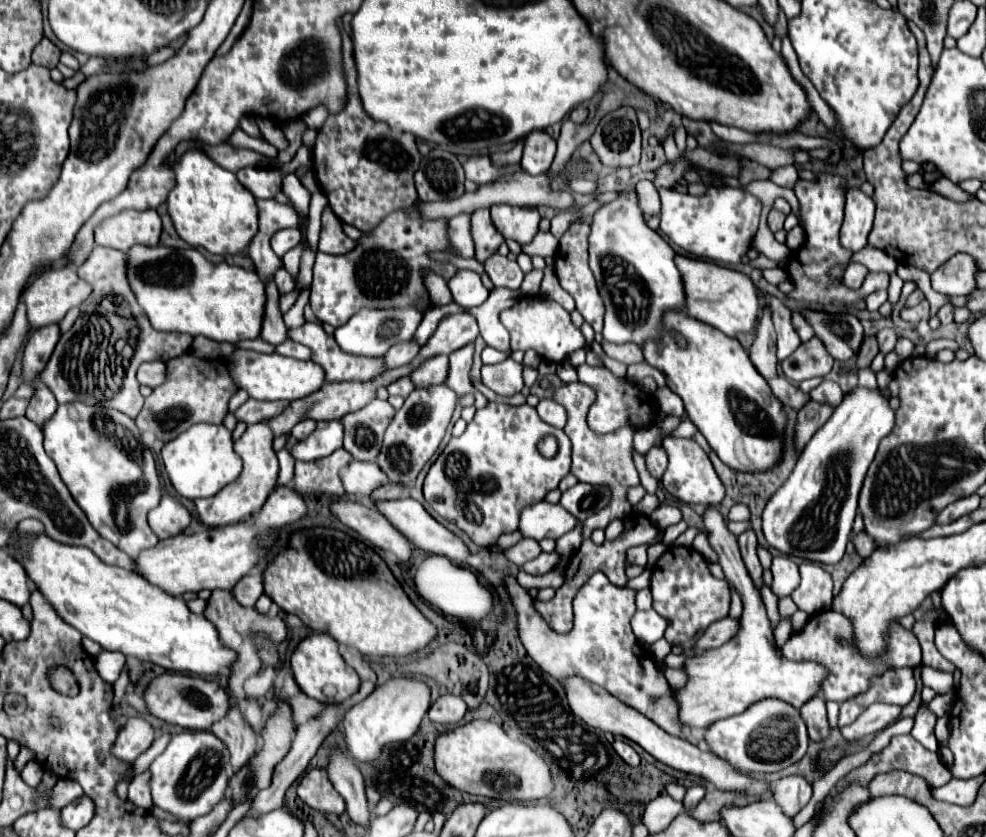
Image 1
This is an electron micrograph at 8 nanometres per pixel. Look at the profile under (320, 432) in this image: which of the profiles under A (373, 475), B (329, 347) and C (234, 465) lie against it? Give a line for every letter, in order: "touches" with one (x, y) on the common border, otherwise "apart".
A: apart
B: apart
C: apart

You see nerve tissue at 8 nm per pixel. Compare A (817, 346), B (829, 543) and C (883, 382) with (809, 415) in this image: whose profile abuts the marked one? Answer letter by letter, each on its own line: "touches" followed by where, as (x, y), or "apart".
A: apart
B: touches (818, 429)
C: apart

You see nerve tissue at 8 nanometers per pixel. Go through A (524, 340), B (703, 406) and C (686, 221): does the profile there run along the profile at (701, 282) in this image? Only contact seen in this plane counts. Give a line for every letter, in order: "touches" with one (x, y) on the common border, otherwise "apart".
A: apart
B: touches (710, 325)
C: touches (712, 261)

